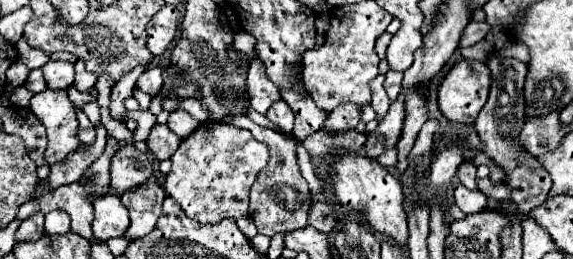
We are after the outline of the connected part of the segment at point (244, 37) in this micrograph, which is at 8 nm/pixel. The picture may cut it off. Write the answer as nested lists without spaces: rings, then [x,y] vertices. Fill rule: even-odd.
[[[238,31],[238,35],[234,35],[234,47],[236,47],[240,53],[244,53],[248,61],[254,61],[254,59],[256,59],[256,49],[254,49],[254,45],[256,45],[256,39],[254,39],[252,35],[248,35],[248,33],[244,33],[244,31]]]

